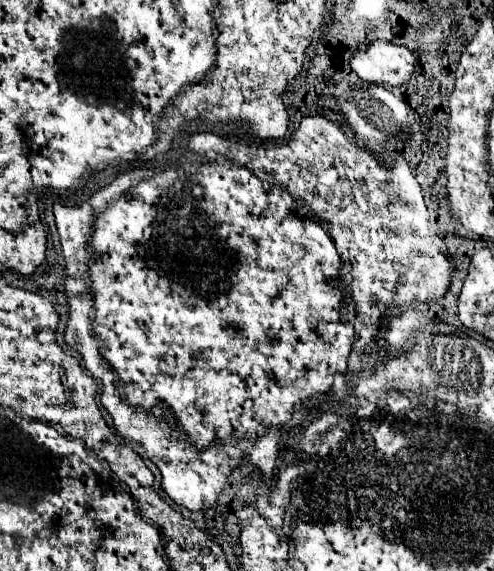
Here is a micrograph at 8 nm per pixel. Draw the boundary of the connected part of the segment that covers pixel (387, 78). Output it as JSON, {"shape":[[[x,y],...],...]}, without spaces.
{"shape":[[[373,40],[365,50],[353,52],[349,66],[365,82],[401,86],[415,76],[415,56],[401,44]]]}

